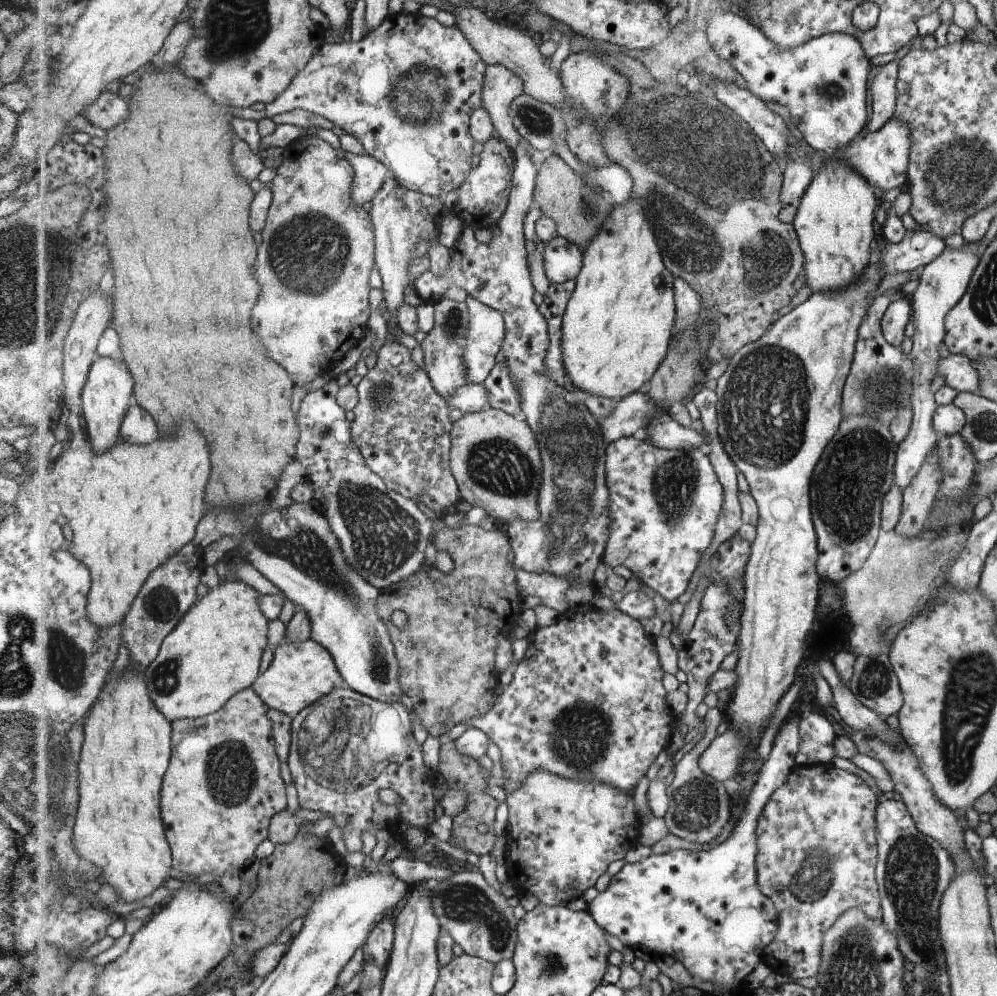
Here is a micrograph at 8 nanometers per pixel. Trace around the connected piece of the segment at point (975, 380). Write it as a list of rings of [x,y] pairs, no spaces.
[[[951,353],[948,358],[938,361],[936,375],[945,379],[944,385],[948,385],[957,392],[980,393],[981,380],[979,374],[968,357]]]

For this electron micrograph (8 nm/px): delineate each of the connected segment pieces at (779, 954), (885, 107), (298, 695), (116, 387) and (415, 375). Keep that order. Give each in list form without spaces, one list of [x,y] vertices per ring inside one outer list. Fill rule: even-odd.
[[[831,763],[796,765],[789,779],[771,796],[758,828],[758,884],[780,913],[776,940],[765,950],[764,963],[775,973],[801,980],[819,975],[823,936],[839,916],[860,909],[868,919],[881,917],[880,886],[876,878],[879,852],[875,810],[877,796],[855,774],[835,769]],[[779,886],[779,891],[775,890]]]
[[[892,61],[881,66],[871,86],[873,115],[869,120],[870,133],[875,133],[892,118],[896,104],[896,71],[898,62]]]
[[[315,640],[284,641],[273,652],[274,658],[268,669],[255,680],[251,688],[270,709],[288,715],[292,720],[335,688],[344,685],[332,654]]]
[[[99,356],[89,374],[82,396],[82,414],[95,453],[101,455],[112,450],[121,440],[122,424],[133,399],[133,376],[125,362]]]
[[[395,337],[388,341],[378,352],[377,364],[362,378],[357,388],[360,402],[354,411],[352,438],[371,471],[385,482],[389,490],[429,506],[438,516],[452,511],[461,496],[460,486],[451,469],[454,424],[449,418],[451,408],[433,387],[426,370],[421,370],[413,362],[411,350],[396,342]]]

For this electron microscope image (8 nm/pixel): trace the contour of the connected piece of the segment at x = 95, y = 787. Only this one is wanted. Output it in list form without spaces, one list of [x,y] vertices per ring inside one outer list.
[[[133,668],[119,676],[109,675],[104,691],[88,715],[85,746],[81,750],[81,803],[73,845],[83,863],[89,862],[101,869],[101,876],[116,891],[118,901],[133,904],[163,887],[174,868],[174,857],[162,820],[162,788],[172,760],[174,724],[157,709],[143,673]]]

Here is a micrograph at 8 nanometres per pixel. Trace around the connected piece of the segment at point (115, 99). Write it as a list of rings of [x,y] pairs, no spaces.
[[[108,90],[103,92],[101,97],[97,98],[97,101],[85,112],[90,123],[106,130],[111,130],[127,121],[130,115],[130,101]]]

